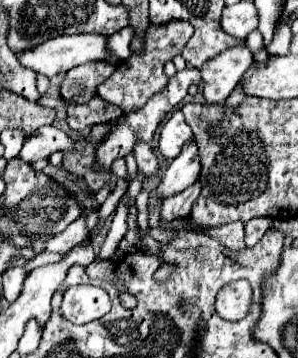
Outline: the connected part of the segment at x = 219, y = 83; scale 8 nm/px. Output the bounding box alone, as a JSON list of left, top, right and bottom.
[201,45,253,105]

